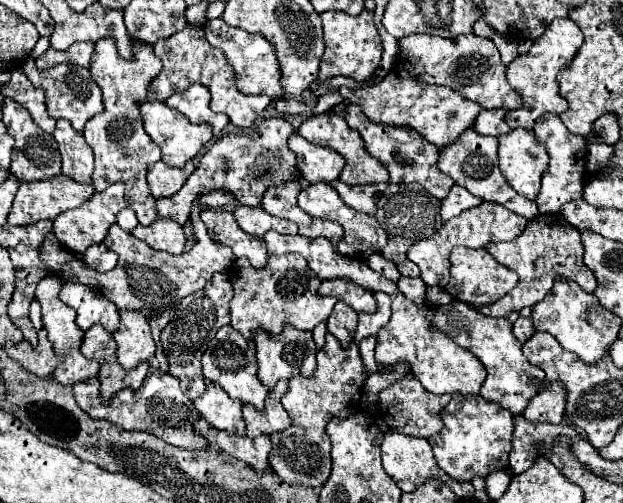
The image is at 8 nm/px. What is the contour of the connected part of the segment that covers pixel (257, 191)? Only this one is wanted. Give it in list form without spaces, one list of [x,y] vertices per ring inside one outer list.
[[[269,117],[265,119],[257,131],[253,133],[227,133],[209,147],[209,151],[201,157],[197,169],[185,181],[185,185],[169,199],[157,199],[159,217],[173,219],[177,223],[187,223],[191,205],[197,197],[213,191],[215,187],[225,187],[239,203],[249,207],[261,207],[261,199],[269,187],[283,185],[287,181],[299,181],[301,173],[297,169],[295,153],[291,153],[287,139],[295,133],[293,125],[285,117]]]

